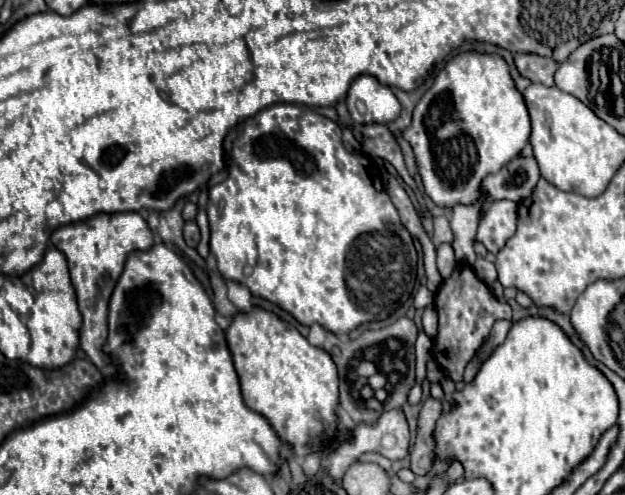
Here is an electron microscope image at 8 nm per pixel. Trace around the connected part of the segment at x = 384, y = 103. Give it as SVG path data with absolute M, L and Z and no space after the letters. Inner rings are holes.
M358 75L352 81L346 105L356 123L388 123L394 121L400 111L392 89L372 75Z

